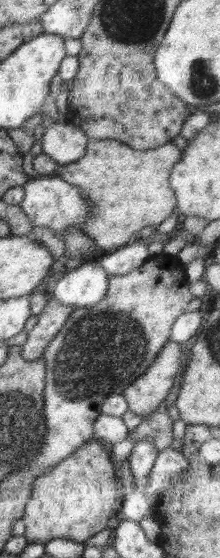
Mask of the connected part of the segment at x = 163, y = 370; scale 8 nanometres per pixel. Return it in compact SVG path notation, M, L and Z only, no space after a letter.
M169 341L157 354L157 360L153 360L150 367L125 388L122 395L128 402L129 411L146 417L157 410L173 386L181 361L181 348L177 342Z

